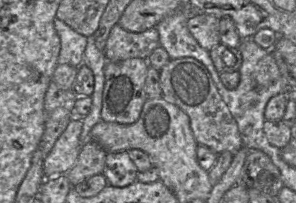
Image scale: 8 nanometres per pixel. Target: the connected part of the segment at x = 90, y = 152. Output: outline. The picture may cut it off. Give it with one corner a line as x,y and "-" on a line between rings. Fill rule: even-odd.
94,140
87,141
81,148
75,165
66,174
71,185
102,174
107,152

